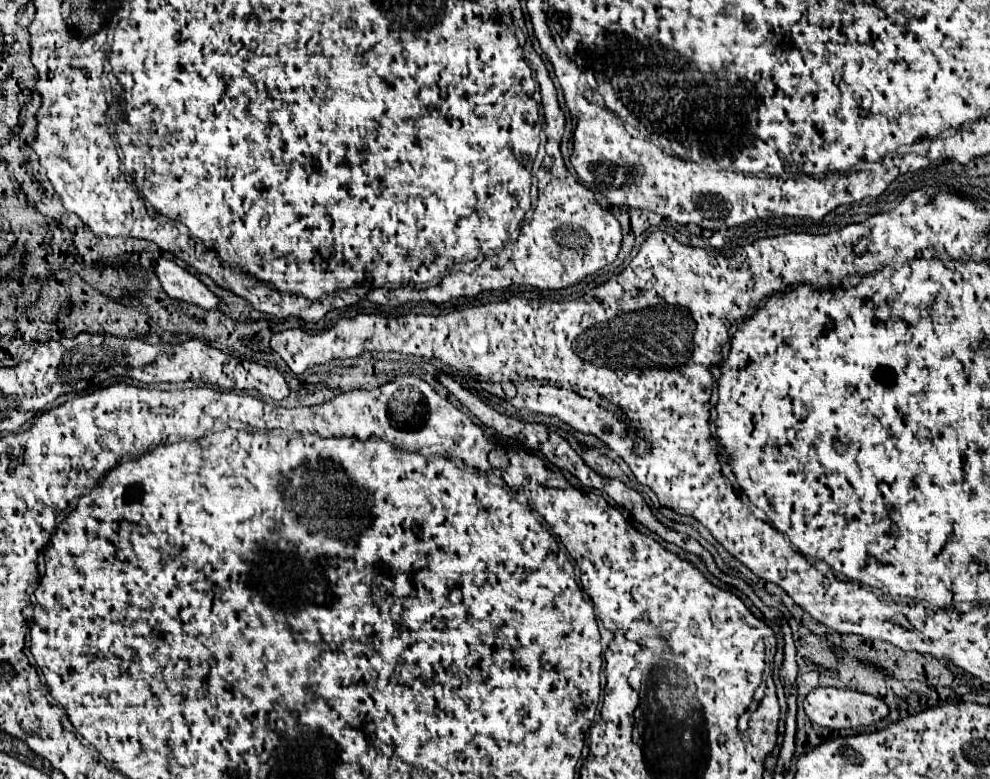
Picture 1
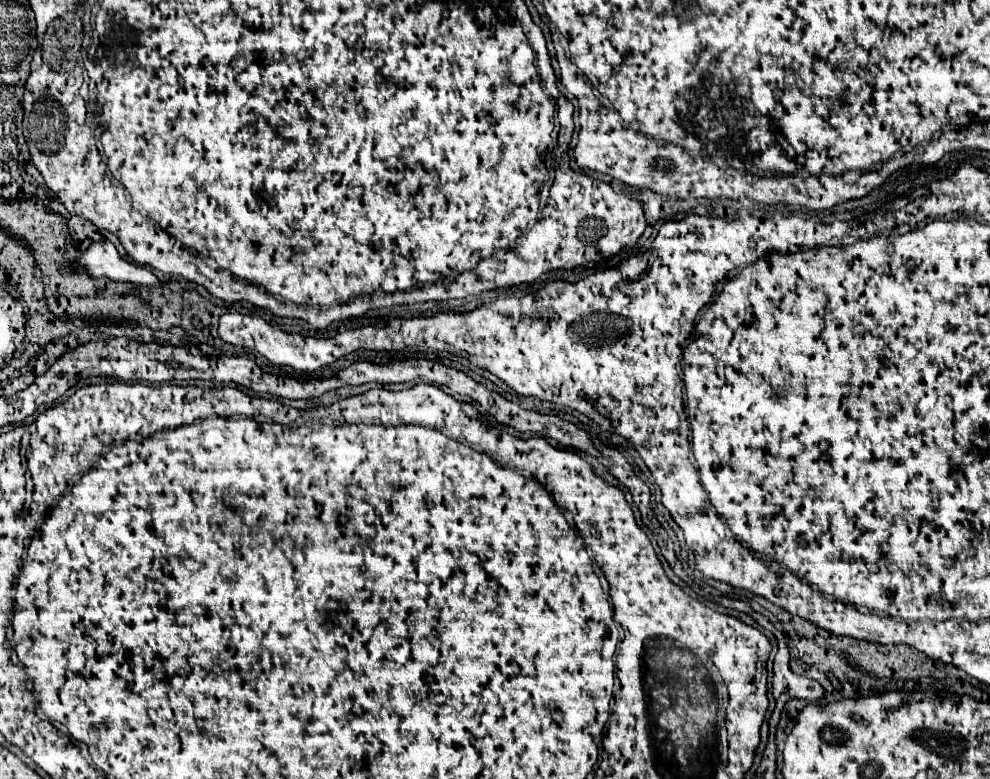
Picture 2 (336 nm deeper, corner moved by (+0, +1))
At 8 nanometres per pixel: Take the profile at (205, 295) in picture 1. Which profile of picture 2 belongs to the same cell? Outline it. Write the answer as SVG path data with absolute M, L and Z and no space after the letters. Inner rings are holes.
M110 241L92 243L90 249L80 257L78 265L86 267L92 277L108 277L112 281L128 281L138 285L160 285L158 277L136 263L130 263L120 257L116 247Z

